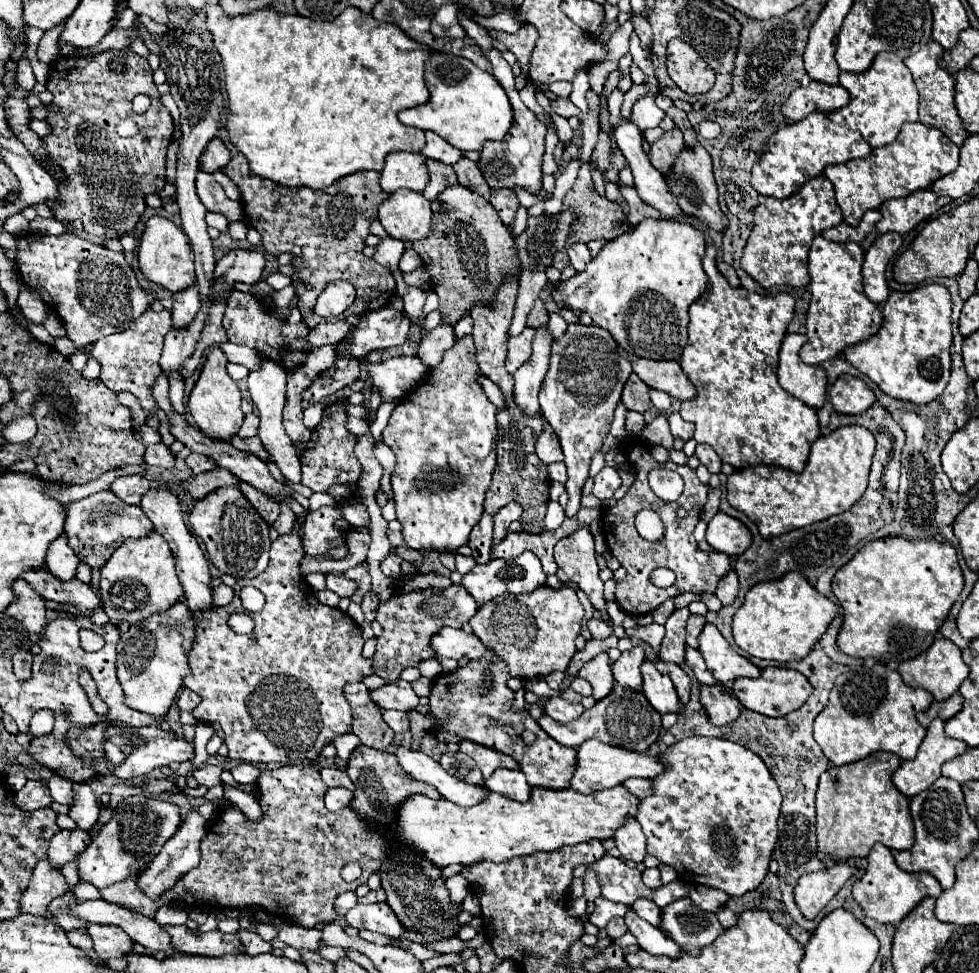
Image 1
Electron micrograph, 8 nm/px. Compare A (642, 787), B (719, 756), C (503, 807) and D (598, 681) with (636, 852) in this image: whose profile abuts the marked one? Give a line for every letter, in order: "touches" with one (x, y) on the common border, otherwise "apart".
A: apart
B: touches (643, 834)
C: touches (623, 824)
D: apart

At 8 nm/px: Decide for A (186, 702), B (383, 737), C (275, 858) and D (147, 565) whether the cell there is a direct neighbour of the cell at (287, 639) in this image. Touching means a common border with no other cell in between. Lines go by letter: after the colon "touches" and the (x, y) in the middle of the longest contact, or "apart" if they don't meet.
A: touches (196, 693)
B: touches (349, 702)
C: touches (291, 764)
D: apart

